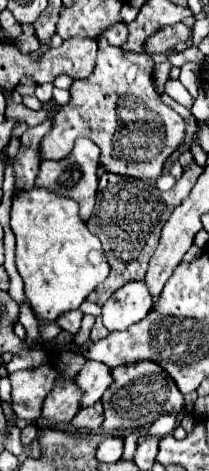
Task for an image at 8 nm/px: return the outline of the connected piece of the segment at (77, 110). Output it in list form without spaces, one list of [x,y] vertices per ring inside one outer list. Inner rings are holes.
[[[97,37],[97,43],[99,43],[99,53],[97,53],[95,71],[85,81],[73,81],[71,101],[55,113],[53,127],[41,143],[41,157],[43,159],[63,159],[73,149],[77,137],[89,137],[93,143],[99,145],[101,165],[109,173],[137,177],[137,179],[157,179],[163,175],[165,163],[169,161],[169,157],[185,141],[185,121],[179,113],[175,113],[169,105],[163,103],[163,99],[155,87],[155,79],[153,79],[155,63],[149,53],[123,51],[121,47],[113,47],[105,37]],[[131,153],[137,153],[137,161],[127,159]]]

